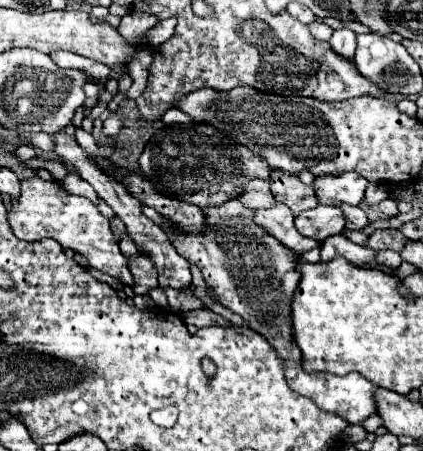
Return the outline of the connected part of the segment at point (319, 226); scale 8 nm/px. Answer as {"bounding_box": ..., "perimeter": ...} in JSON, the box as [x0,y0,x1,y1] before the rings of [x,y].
{"bounding_box":[296,205,346,241],"perimeter":[[[318,205],[296,217],[296,229],[304,237],[310,237],[316,241],[324,241],[332,235],[338,235],[344,231],[344,227],[346,227],[346,219],[340,207]]]}

